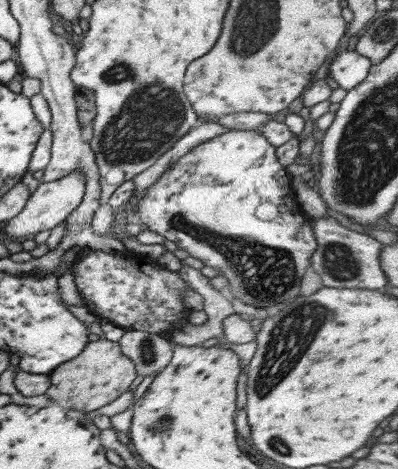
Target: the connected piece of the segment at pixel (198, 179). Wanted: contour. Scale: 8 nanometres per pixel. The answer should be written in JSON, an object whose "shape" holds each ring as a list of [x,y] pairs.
{"shape":[[[231,129],[229,132],[194,146],[188,153],[179,157],[151,186],[145,189],[145,194],[137,203],[137,217],[135,222],[148,225],[148,230],[156,232],[158,235],[164,237],[164,239],[168,239],[168,241],[174,241],[179,249],[188,251],[190,256],[200,259],[204,265],[217,269],[219,275],[224,275],[228,279],[228,285],[234,298],[255,308],[272,307],[272,305],[278,305],[282,301],[290,301],[290,299],[298,297],[300,295],[302,276],[311,265],[312,256],[318,247],[312,222],[303,213],[294,197],[291,185],[292,178],[286,172],[286,168],[278,162],[278,157],[275,154],[276,148],[258,130]]]}

